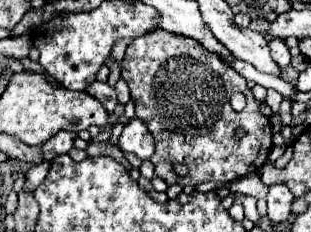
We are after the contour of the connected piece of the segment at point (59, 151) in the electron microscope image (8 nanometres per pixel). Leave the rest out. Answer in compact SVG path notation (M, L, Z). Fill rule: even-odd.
M68 131L56 133L56 137L52 137L48 141L48 145L42 147L44 149L44 161L52 161L54 157L68 153L74 147L74 137L76 135L74 133L68 133Z

